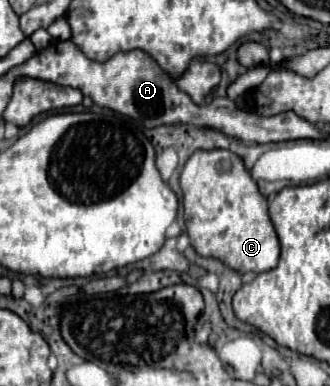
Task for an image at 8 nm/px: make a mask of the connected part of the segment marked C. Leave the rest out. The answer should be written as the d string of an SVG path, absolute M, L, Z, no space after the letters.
M195 151L179 177L185 209L185 233L201 257L215 257L239 273L263 273L279 261L279 239L267 215L267 199L259 193L243 161L231 151Z

